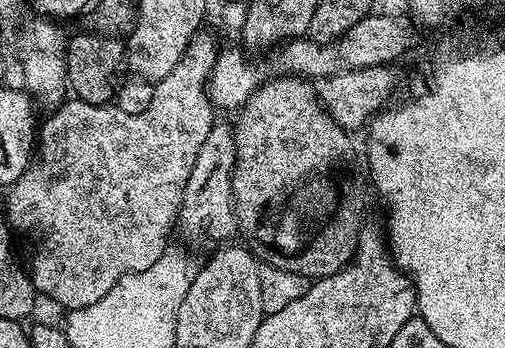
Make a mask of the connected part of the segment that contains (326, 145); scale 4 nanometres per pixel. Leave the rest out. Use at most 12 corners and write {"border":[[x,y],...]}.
{"border":[[314,83],[236,115],[233,214],[264,265],[326,278],[367,182]]}

